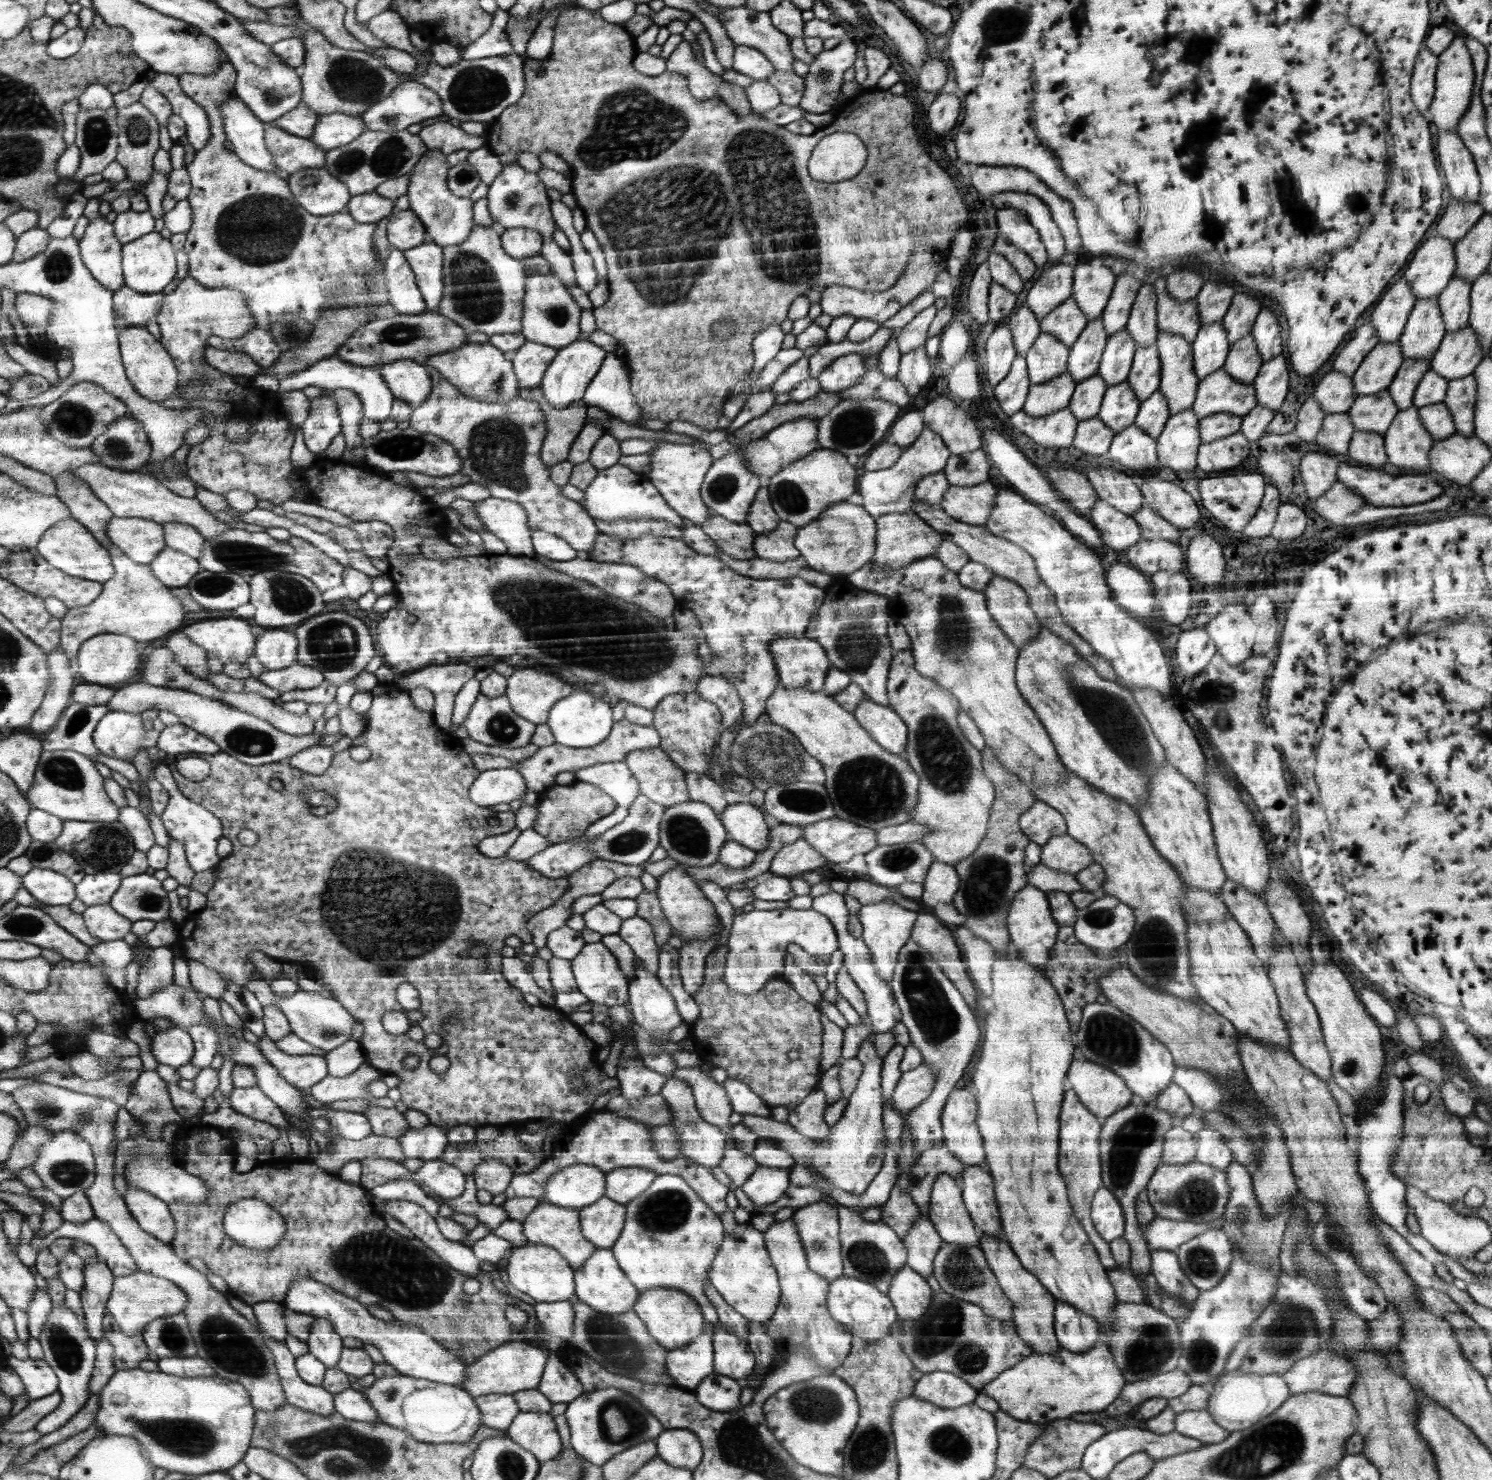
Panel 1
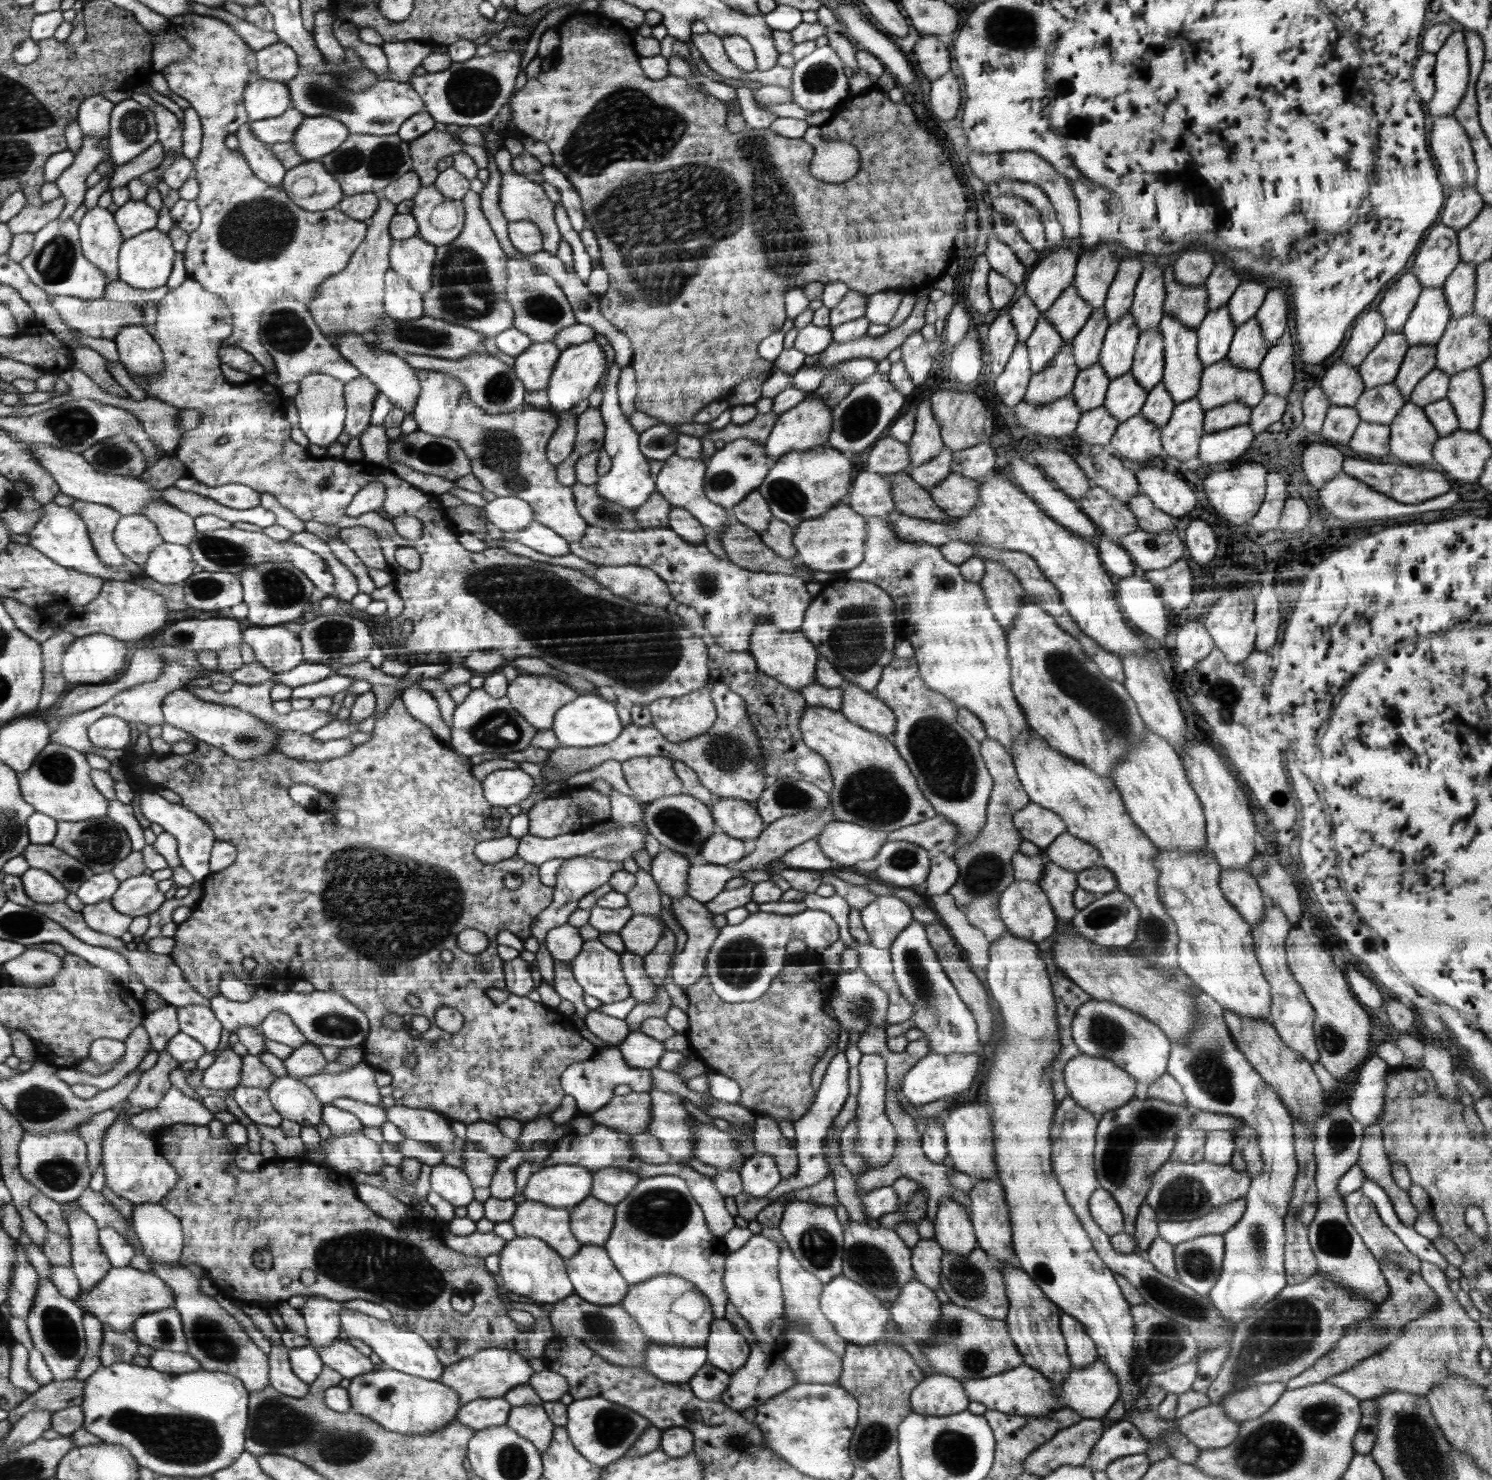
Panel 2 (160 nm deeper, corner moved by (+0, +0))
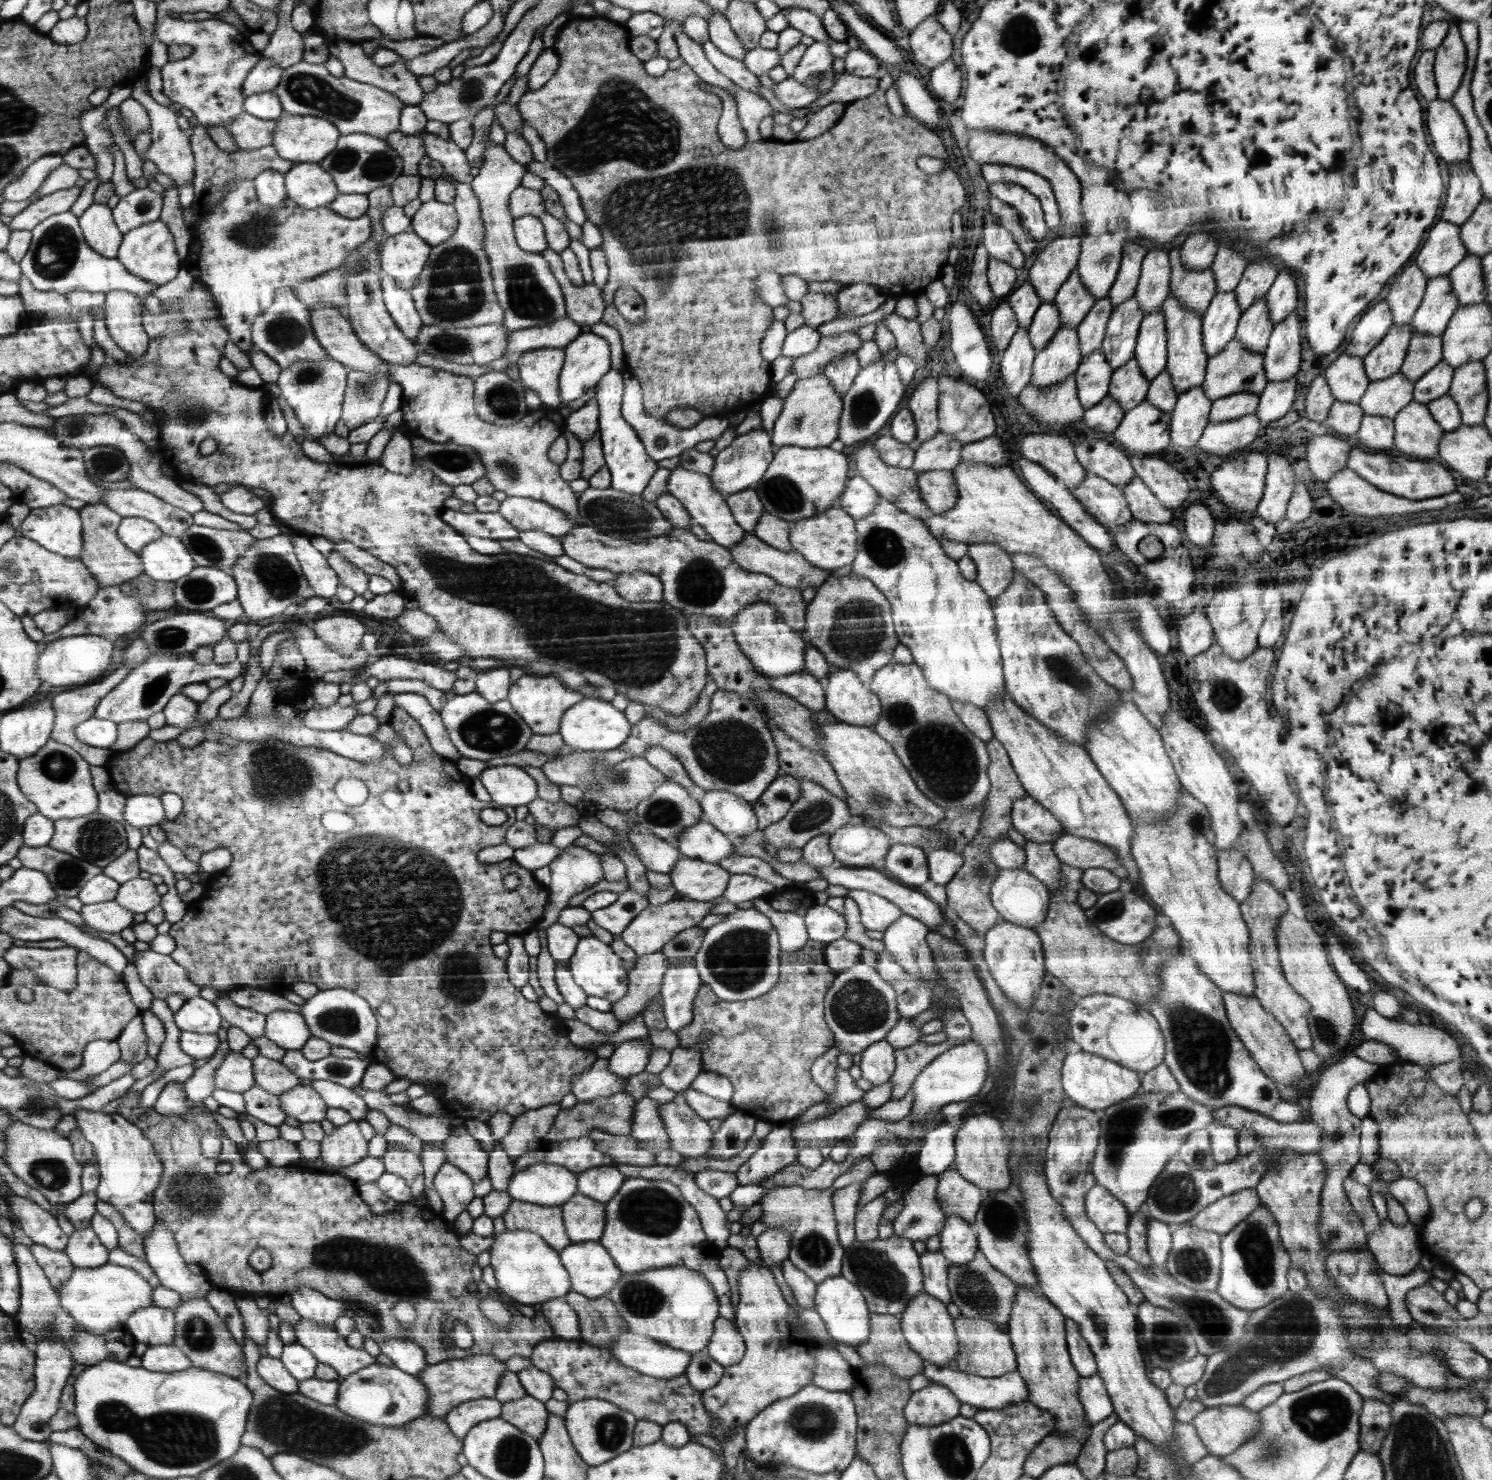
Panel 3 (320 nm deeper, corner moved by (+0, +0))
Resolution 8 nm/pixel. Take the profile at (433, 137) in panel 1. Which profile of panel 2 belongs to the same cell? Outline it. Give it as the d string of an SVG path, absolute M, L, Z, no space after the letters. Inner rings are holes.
M435 128L409 142L414 167L411 172L419 176L421 186L435 184L438 162L444 156L463 152L459 138Z

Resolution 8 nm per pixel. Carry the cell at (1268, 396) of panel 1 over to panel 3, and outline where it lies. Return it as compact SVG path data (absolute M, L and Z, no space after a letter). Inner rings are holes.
M1292 311L1281 323L1273 326L1264 356L1267 382L1290 380L1300 368L1300 316Z

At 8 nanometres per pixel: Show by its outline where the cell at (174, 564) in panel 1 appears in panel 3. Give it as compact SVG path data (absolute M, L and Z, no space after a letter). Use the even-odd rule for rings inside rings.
M163 534L148 543L139 556L142 558L143 572L159 581L174 582L190 575L197 564L181 537Z

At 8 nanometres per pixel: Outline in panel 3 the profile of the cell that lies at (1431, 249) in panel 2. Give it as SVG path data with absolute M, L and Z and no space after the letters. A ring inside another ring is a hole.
M1441 220L1429 231L1424 246L1416 256L1416 264L1428 279L1449 272L1468 254L1460 238L1461 227Z

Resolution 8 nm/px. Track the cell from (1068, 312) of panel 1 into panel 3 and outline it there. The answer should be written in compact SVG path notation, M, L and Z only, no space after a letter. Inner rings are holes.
M1076 268L1070 273L1068 280L1060 286L1053 301L1058 307L1062 326L1075 329L1094 306L1096 299L1082 284Z

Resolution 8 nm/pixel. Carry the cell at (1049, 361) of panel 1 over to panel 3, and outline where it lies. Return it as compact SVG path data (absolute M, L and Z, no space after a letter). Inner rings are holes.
M1054 301L1040 303L1028 329L1032 346L1040 352L1062 326L1060 313Z

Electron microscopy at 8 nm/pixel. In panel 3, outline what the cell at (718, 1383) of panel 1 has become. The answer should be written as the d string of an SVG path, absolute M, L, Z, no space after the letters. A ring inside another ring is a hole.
M703 1350L692 1359L686 1376L691 1388L703 1393L717 1387L723 1380L724 1372L726 1368L718 1361L712 1360L706 1350Z

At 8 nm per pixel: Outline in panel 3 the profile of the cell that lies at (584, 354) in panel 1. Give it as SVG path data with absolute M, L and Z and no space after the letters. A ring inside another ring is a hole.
M580 333L570 344L564 348L566 362L558 379L559 396L562 398L562 406L566 406L582 397L590 388L596 388L609 371L611 371L611 347L610 342L596 333Z

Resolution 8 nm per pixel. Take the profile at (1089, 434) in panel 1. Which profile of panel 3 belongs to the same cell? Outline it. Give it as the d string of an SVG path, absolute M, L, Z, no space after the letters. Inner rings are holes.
M1108 395L1099 404L1087 408L1083 413L1088 428L1102 433L1114 433L1123 420L1125 410Z

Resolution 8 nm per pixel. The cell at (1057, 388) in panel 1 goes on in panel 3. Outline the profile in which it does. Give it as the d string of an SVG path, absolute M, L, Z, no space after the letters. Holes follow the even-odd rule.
M1061 326L1033 363L1030 384L1036 388L1052 388L1068 376L1074 376L1082 359L1076 329Z

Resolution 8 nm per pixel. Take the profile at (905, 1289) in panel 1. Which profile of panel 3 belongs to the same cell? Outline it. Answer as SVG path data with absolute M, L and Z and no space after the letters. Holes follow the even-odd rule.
M922 1291L916 1295L907 1306L907 1311L902 1312L902 1330L906 1335L907 1344L912 1350L920 1354L923 1361L928 1361L940 1367L951 1367L958 1353L958 1342L954 1334L955 1321L946 1312L943 1301L938 1300L931 1293Z

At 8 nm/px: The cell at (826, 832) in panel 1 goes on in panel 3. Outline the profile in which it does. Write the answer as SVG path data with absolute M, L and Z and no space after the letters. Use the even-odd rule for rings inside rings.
M853 820L832 833L830 848L840 865L846 867L871 867L878 860L883 860L890 851L891 846L886 833L878 826Z

